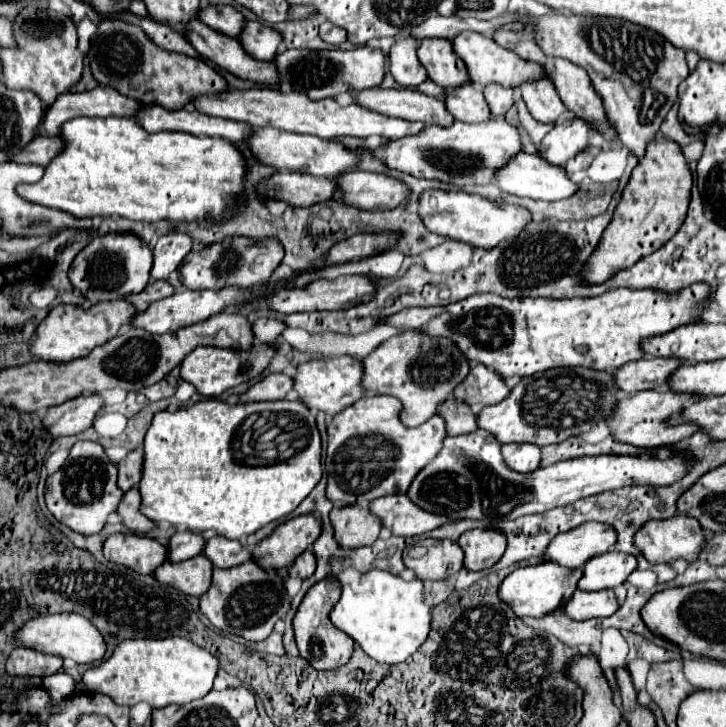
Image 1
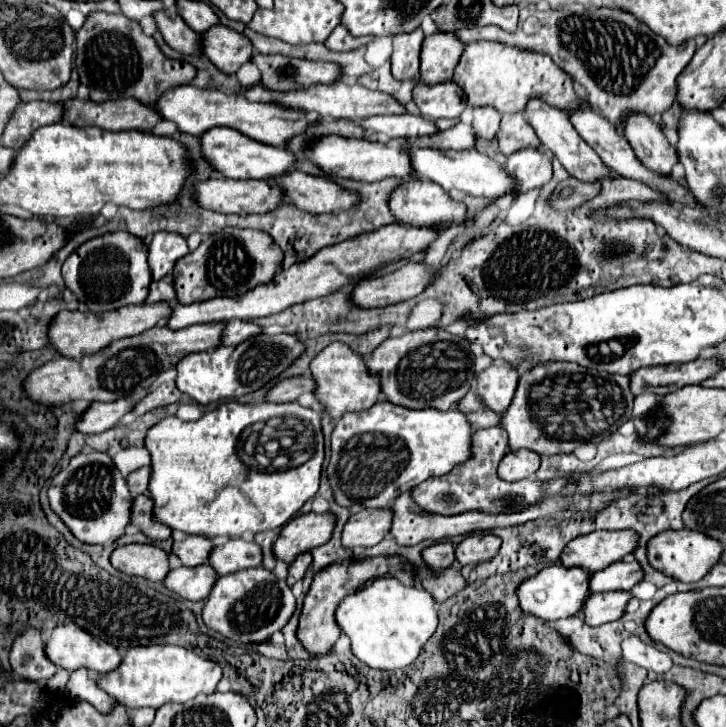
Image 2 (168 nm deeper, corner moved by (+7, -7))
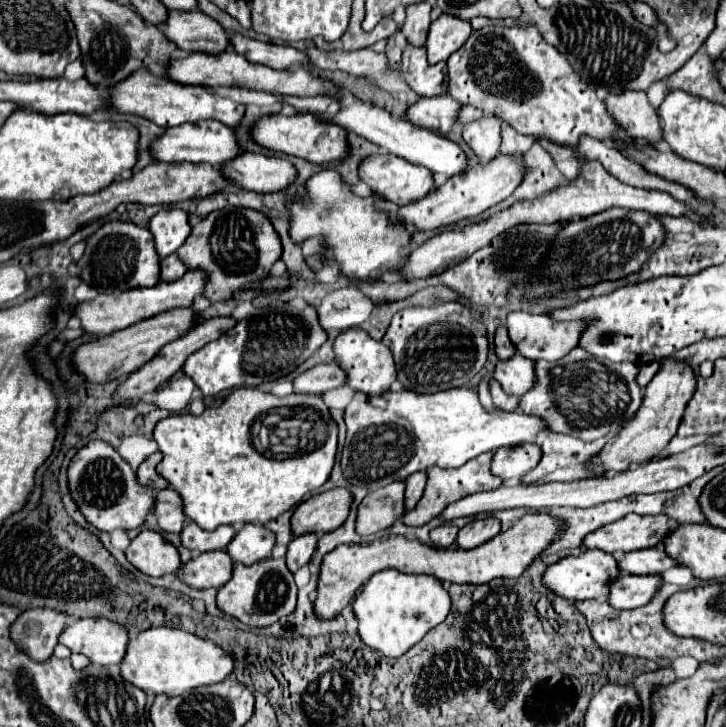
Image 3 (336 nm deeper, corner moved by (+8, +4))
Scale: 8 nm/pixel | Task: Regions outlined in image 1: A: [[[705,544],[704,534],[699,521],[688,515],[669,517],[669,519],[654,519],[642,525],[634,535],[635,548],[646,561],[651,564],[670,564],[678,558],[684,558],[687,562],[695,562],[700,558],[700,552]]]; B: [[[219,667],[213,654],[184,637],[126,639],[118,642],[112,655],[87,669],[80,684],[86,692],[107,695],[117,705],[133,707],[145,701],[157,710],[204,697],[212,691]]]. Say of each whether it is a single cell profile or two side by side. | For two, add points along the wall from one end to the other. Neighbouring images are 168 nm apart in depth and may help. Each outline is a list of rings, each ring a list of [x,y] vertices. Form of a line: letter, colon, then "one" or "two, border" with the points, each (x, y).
A: one
B: one

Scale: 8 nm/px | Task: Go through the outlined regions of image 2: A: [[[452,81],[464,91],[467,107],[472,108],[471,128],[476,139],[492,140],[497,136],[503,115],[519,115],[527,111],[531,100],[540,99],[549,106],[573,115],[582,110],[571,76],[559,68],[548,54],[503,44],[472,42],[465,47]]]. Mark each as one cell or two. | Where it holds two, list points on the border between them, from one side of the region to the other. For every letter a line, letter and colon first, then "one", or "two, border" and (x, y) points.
A: two, border (472, 109), (477, 106), (487, 105), (493, 107), (502, 115)

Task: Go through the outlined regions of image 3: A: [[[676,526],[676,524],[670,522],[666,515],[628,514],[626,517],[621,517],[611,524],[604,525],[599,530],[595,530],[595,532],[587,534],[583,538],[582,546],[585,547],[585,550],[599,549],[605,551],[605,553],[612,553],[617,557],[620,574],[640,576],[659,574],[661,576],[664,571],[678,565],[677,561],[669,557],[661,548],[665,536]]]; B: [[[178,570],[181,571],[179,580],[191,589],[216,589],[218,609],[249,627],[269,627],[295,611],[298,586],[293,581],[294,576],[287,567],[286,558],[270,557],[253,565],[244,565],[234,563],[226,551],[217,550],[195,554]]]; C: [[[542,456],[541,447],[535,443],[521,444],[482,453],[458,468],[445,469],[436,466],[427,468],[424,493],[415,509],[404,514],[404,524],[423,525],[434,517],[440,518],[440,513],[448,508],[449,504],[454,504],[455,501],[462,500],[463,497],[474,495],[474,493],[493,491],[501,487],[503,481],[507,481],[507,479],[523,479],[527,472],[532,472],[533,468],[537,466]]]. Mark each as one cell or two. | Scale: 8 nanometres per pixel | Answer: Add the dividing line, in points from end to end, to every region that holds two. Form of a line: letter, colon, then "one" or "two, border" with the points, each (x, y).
A: two, border (660, 546), (655, 545), (628, 550), (617, 557)
B: two, border (234, 563), (230, 577), (217, 590)
C: two, border (494, 452), (490, 461), (490, 470), (503, 480)

